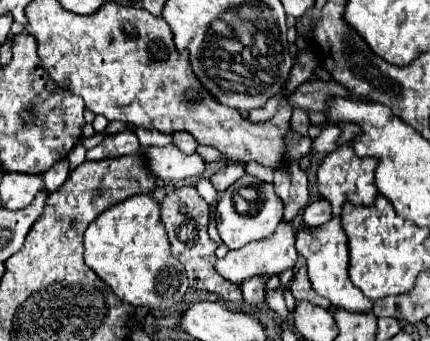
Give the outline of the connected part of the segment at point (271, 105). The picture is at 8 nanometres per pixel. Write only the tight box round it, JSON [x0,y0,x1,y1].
[248,82,287,123]

